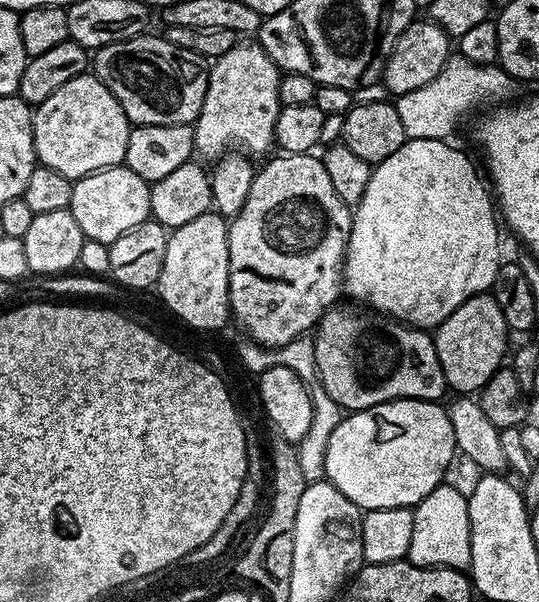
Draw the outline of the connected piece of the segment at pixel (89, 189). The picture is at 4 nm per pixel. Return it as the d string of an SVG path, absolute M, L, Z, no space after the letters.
M127 166L103 168L101 172L81 176L72 186L70 210L78 226L82 226L85 240L112 244L122 238L126 230L134 230L134 226L150 219L149 181L138 178Z

